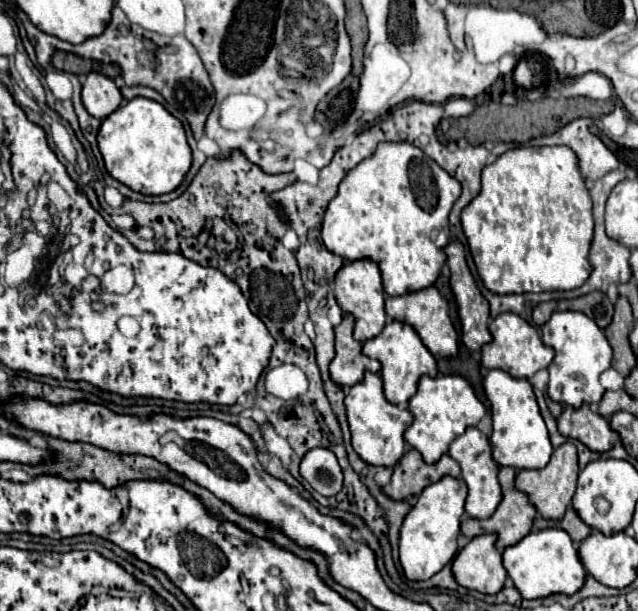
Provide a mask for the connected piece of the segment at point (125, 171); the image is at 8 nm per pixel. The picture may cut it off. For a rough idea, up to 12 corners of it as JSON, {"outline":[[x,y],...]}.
{"outline":[[135,97],[103,119],[107,173],[143,195],[191,167],[185,129]]}

